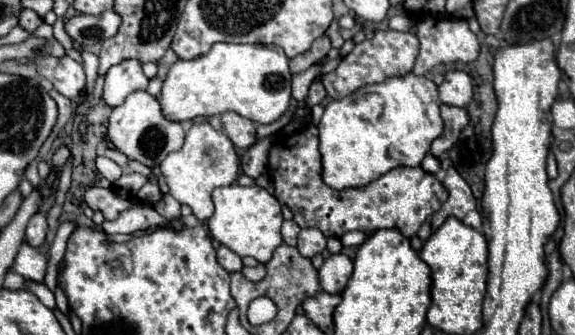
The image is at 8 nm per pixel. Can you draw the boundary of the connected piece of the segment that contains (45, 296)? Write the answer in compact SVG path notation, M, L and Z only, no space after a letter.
M25 279L25 287L31 289L31 291L39 297L39 301L45 303L45 307L55 309L55 297L53 297L53 293L51 293L43 283L33 283L31 279Z

